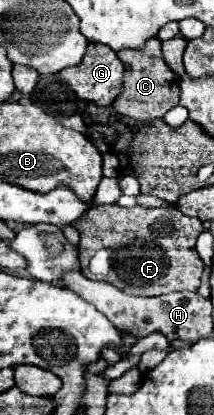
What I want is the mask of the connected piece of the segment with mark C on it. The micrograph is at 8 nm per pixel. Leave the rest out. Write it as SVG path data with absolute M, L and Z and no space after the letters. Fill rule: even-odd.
M150 38L140 50L124 48L116 54L124 64L124 86L118 98L114 100L114 108L120 114L130 116L134 120L154 120L162 118L170 108L178 104L178 76L166 66L158 38Z

